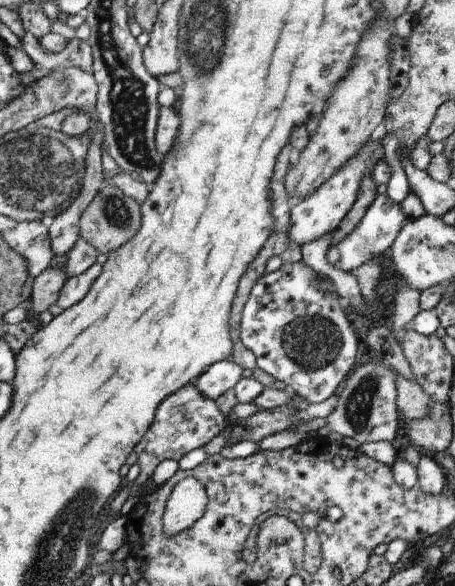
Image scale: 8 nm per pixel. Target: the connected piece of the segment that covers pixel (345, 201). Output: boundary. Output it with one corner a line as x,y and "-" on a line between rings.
369,140
368,144
357,155
348,159
348,162
339,169
339,172
327,179
311,196
291,205
291,223
286,230
288,239
303,246
303,244
317,240
323,235
332,234
358,199
357,195
362,178
367,173
373,172
373,167
382,156
384,156
383,143

